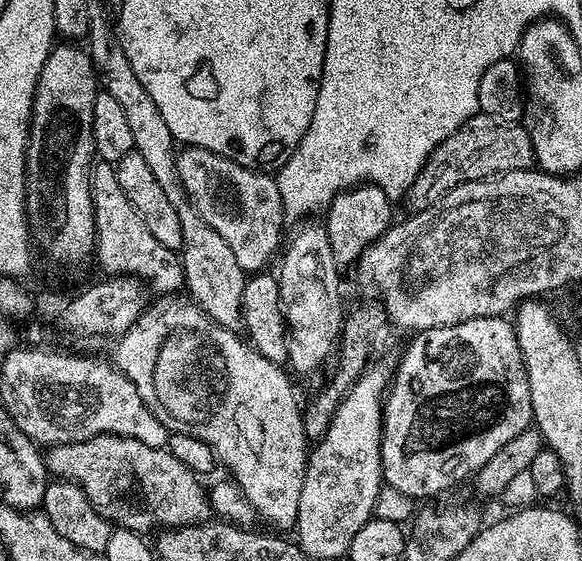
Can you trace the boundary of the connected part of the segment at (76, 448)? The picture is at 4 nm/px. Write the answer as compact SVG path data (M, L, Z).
M101 434L85 442L57 444L45 452L52 477L71 480L112 525L147 534L150 528L166 530L204 523L212 515L211 502L200 477L185 462L177 462L166 448L145 446L137 438Z

